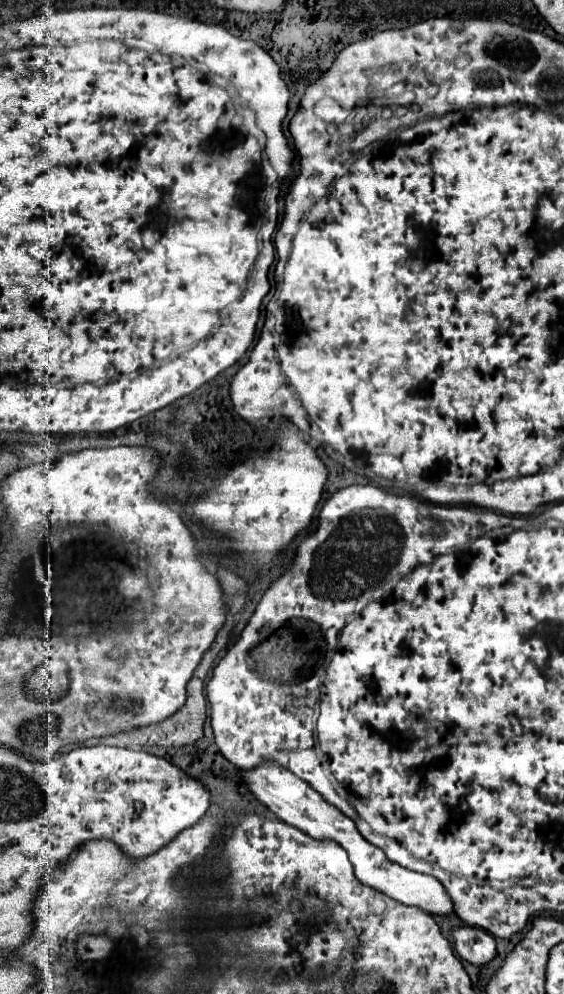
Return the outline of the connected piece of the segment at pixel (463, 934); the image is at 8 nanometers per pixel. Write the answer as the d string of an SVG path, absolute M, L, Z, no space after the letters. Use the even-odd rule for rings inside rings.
M462 927L452 933L454 935L454 947L456 953L472 963L472 965L486 965L496 957L496 943L494 937L488 935L482 929Z

